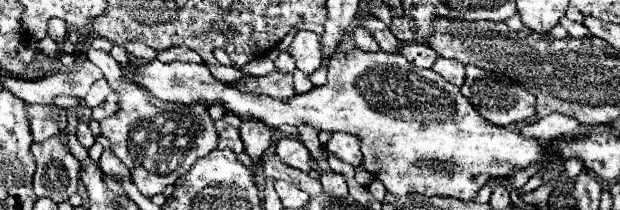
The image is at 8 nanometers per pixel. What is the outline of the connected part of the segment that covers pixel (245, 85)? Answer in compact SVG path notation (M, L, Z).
M272 71L266 77L244 77L240 81L228 83L242 93L252 93L252 95L268 95L272 99L290 99L294 93L292 85L292 75L280 75L278 71Z

